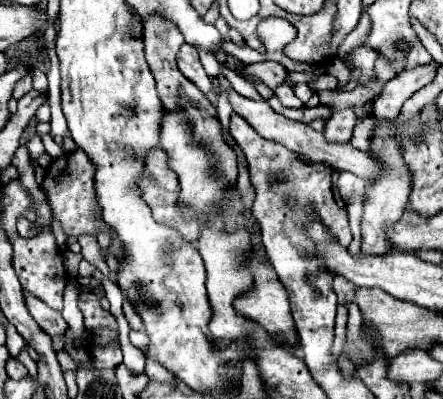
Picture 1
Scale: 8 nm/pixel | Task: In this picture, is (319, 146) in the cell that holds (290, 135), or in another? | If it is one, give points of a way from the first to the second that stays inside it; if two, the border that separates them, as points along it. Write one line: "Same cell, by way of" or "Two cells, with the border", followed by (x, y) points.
Same cell, by way of (305, 141)

